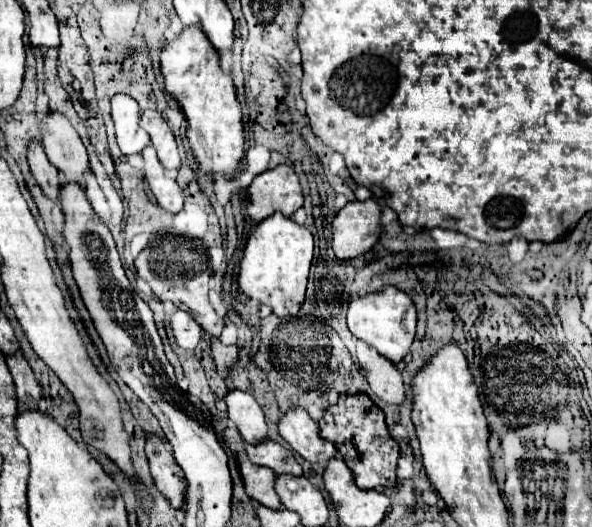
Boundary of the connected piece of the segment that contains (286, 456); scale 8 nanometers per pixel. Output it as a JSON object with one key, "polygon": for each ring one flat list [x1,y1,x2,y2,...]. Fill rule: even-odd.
{"polygon":[[266,440,266,442,260,442,258,446,246,444,244,448,246,448,248,458,254,464,268,466,274,474,294,474,294,476,300,476,302,474,302,466,294,458,292,450,280,446,278,442]]}

